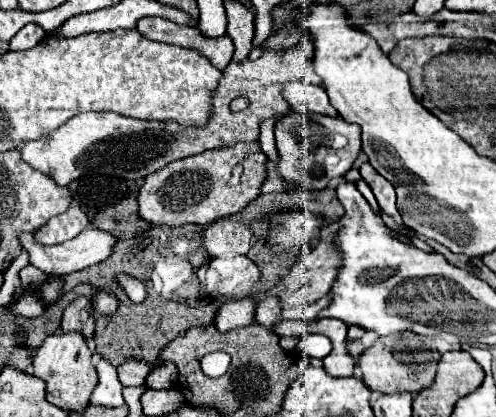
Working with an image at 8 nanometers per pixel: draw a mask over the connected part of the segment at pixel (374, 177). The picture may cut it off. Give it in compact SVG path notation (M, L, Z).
M363 164L359 172L361 172L361 178L363 178L363 180L369 184L369 188L373 190L373 194L375 194L379 206L381 206L389 216L393 216L399 226L403 226L401 216L399 216L397 206L395 206L395 188L393 188L393 184L391 184L389 180L385 180L379 172L375 172L371 164Z

